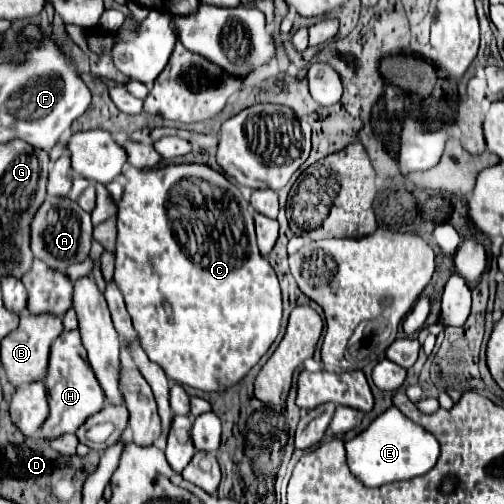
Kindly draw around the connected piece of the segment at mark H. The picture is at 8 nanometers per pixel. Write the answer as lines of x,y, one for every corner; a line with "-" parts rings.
64,330
50,348
50,362
46,374
46,394
48,394
48,418
40,428
44,440
60,438
64,434
74,434
84,418
96,414
104,406
104,392
100,392
100,384
88,366
88,358
84,348
80,346
80,332
78,330

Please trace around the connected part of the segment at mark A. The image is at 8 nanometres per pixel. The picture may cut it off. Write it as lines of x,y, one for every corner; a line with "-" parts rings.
48,196
44,200
44,206
36,212
36,218
32,222
32,252
38,260
44,260
54,270
64,272
70,264
84,262
90,254
92,246
92,222
90,214
84,212
76,202
70,198
58,198

